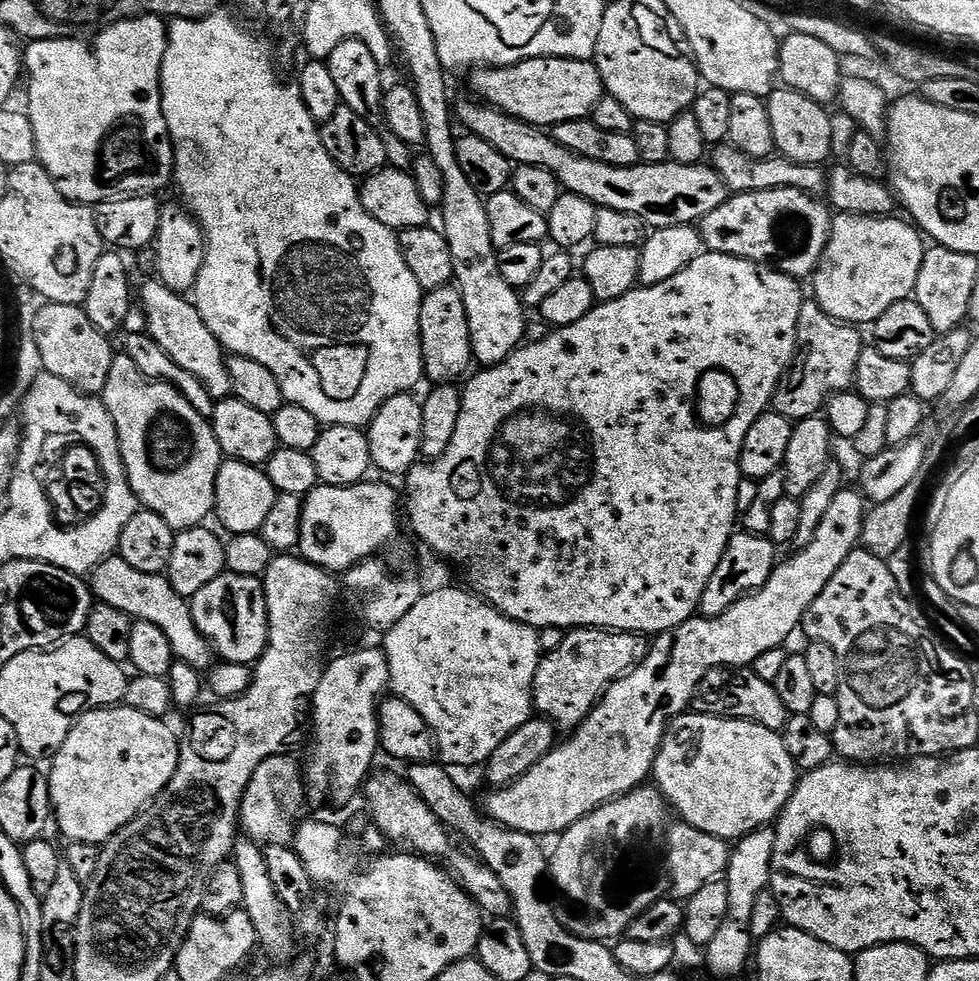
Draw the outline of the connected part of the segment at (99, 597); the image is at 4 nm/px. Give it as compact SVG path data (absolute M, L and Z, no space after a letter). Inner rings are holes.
M113 554L106 557L97 568L92 569L90 587L93 597L99 603L114 606L114 610L122 610L132 617L133 621L141 620L158 626L158 630L162 630L162 634L166 634L170 641L170 650L176 660L201 670L212 667L214 663L212 645L194 626L191 603L176 593L167 575L146 574L142 570L134 570L130 562L126 562L118 554Z

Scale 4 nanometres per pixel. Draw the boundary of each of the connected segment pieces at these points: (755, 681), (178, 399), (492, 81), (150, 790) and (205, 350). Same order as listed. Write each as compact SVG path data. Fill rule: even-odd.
M751 667L711 668L696 688L694 704L705 716L724 716L727 720L745 720L758 726L766 726L766 730L783 733L789 712L782 706L782 698L778 698L775 684L758 678Z
M120 354L113 355L102 399L106 410L110 410L110 418L114 418L122 462L137 501L176 532L201 527L216 507L216 479L222 463L218 438L214 438L209 417L205 413L203 416L174 385L164 380L144 380L135 362Z
M543 56L511 64L509 68L480 66L472 74L472 88L477 92L473 93L483 103L545 130L558 124L589 119L594 106L598 106L606 94L600 71L592 60Z
M113 706L93 708L69 727L66 742L62 742L60 749L51 757L52 772L47 773L54 824L60 827L65 841L102 846L143 812L170 778L174 778L174 770L178 770L180 761L181 741L164 723L159 716L127 706Z
M151 278L145 282L141 288L138 288L138 306L146 314L148 323L147 335L152 336L152 340L185 372L188 376L193 376L206 391L212 395L213 401L226 400L232 396L232 387L230 386L230 374L228 373L228 363L226 361L226 350L214 338L210 326L202 322L202 314L198 314L195 303L187 295L170 290L159 278Z

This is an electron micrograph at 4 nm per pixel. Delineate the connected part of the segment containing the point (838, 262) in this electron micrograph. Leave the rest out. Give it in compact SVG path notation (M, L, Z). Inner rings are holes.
M849 212L833 215L828 245L810 277L811 295L822 306L822 310L826 310L826 314L841 320L843 324L871 326L879 316L886 314L886 310L890 310L890 306L894 306L894 302L907 300L915 293L926 240L907 219L896 219L887 216L855 216Z

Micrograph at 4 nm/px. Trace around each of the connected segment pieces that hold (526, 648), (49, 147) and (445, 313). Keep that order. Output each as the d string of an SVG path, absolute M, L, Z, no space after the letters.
M440 588L437 592L425 591L424 597L418 602L414 602L410 614L406 614L406 618L402 618L402 622L398 622L398 626L394 626L390 631L383 633L382 636L382 640L384 640L382 651L386 654L386 662L390 670L388 683L391 695L410 702L410 706L414 706L414 710L418 710L418 714L422 714L422 718L426 718L426 726L430 726L432 731L435 751L445 765L451 766L453 769L472 768L475 764L487 765L488 759L494 754L494 750L498 750L498 746L502 746L502 742L506 742L506 738L510 738L510 734L514 734L514 730L518 730L518 726L522 726L526 721L533 719L532 687L534 686L534 674L542 659L540 636L541 633L537 629L531 628L529 624L523 624L508 616L503 616L497 608L493 608L488 601L481 600L471 590L463 592L460 588Z
M135 16L129 20L119 20L116 24L112 24L109 28L101 28L91 38L65 38L62 40L33 40L23 49L22 64L26 69L26 80L28 76L28 105L26 111L30 122L34 126L34 138L36 139L36 160L50 174L50 178L54 182L54 186L58 186L58 190L64 197L72 201L74 204L82 204L85 206L95 206L104 201L104 188L100 188L100 184L96 184L96 180L92 180L92 160L96 160L96 140L100 140L100 136L104 136L104 128L108 128L108 124L112 124L112 120L116 120L116 116L124 116L124 112L140 112L140 116L156 116L156 100L160 97L160 71L162 70L162 58L166 54L166 46L168 45L168 24L159 16Z
M449 286L424 293L420 307L420 341L424 374L429 381L433 380L433 385L452 384L468 367L473 367L470 318L466 314L466 302L462 302L459 288Z

